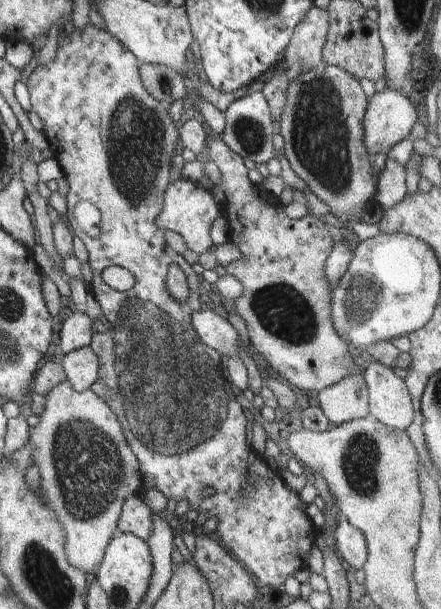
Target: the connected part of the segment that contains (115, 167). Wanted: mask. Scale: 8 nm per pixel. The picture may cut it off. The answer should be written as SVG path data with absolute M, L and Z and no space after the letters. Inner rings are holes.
M87 23L83 29L75 29L70 26L63 29L57 39L57 48L53 60L45 63L35 64L33 72L28 76L25 84L28 86L30 92L30 102L33 112L41 118L43 122L42 132L49 141L53 157L60 164L62 174L67 178L70 189L67 193L67 212L64 218L69 218L73 224L73 235L79 236L83 240L88 253L91 270L93 272L92 280L89 283L89 291L92 292L95 300L99 302L99 306L105 318L110 322L110 328L105 333L93 333L90 347L98 358L98 379L91 385L91 390L100 396L110 407L111 410L116 412L117 418L121 423L123 434L125 435L127 444L135 453L140 464L140 471L143 478L151 478L155 488L165 495L168 500L187 500L190 508L207 514L207 519L215 518L217 520L217 527L214 535L223 544L225 550L239 561L246 570L251 572L261 584L268 587L283 587L285 580L289 576L294 576L297 570L306 568L308 558L311 556L314 542L318 536L318 530L310 520L309 516L304 513L301 506L300 495L291 491L276 469L271 469L260 455L253 451L249 440L247 439L245 429L247 420L243 414L243 409L236 401L231 389L231 383L227 380L225 368L223 365L223 356L218 353L214 348L207 346L197 334L195 327L192 323L192 315L194 312L201 311L201 301L199 300L199 276L191 269L191 265L185 259L178 255L168 244L164 237L166 229L157 228L155 226L155 218L161 214L164 194L169 186L170 168L172 167L172 158L175 154L175 146L179 140L179 133L175 129L175 123L169 111L161 104L156 98L153 98L145 87L143 86L140 72L138 69L138 58L129 52L109 31L97 28L93 23ZM88 200L99 209L101 212L101 226L99 226L99 236L89 236L85 230L77 228L77 222L73 218L73 208L79 202ZM177 264L177 266L185 273L188 287L190 288L190 295L186 303L179 304L173 300L166 289L166 278L168 275L169 266ZM110 266L123 267L129 270L136 278L136 283L131 290L125 292L117 292L110 286L105 284L102 279L101 273L104 268ZM205 488L213 488L213 495L209 498L203 498Z

